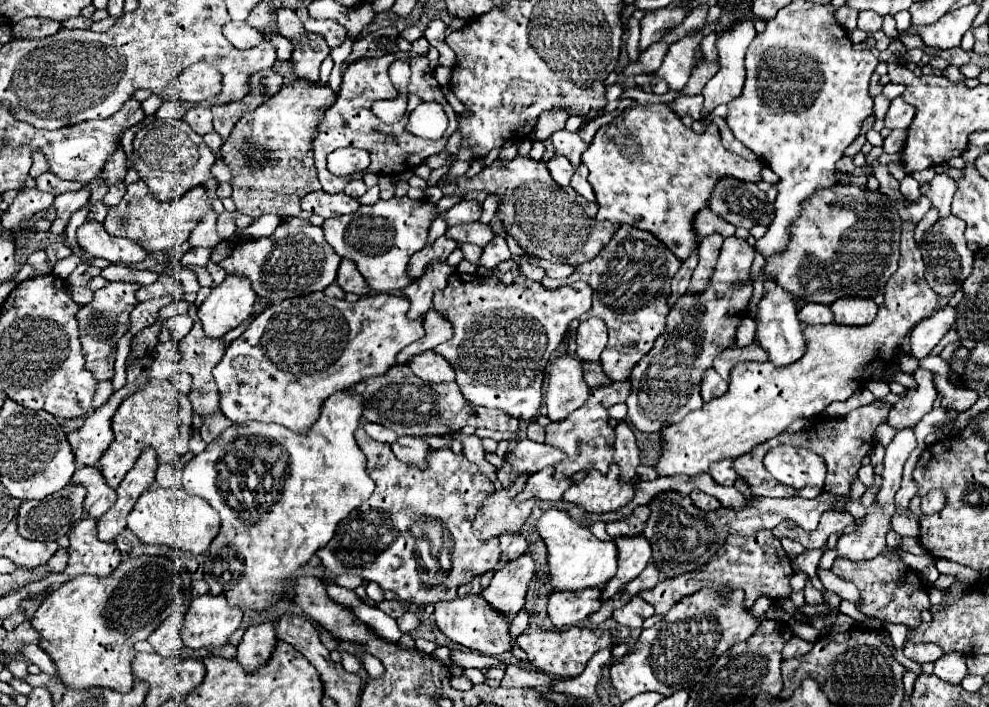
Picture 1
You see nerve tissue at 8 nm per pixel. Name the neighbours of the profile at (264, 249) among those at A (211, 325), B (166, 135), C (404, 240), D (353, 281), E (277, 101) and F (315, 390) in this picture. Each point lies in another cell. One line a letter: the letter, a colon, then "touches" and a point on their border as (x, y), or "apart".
A: touches (249, 283)
B: apart
C: touches (329, 244)
D: touches (337, 269)
E: touches (290, 216)
F: touches (296, 296)

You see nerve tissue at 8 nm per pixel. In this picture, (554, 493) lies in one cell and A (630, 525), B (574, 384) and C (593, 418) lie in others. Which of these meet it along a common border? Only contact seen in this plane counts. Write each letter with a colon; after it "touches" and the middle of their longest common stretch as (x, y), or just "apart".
A: apart
B: apart
C: touches (560, 477)

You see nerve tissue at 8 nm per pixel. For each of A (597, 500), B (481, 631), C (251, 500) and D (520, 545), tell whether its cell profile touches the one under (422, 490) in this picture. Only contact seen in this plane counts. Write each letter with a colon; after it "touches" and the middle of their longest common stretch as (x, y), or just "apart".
A: apart
B: touches (446, 601)
C: touches (365, 498)
D: touches (499, 547)

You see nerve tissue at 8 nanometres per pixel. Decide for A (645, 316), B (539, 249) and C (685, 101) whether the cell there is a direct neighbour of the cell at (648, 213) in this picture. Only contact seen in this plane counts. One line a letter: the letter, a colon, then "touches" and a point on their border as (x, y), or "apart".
A: touches (656, 238)
B: touches (603, 220)
C: touches (673, 111)

